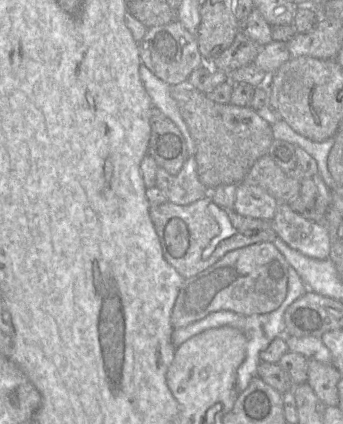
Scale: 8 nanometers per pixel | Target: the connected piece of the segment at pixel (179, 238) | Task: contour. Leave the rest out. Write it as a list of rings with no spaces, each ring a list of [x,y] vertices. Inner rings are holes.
[[[207,194],[189,205],[169,201],[150,206],[150,218],[165,260],[184,279],[194,277],[220,260],[226,253],[255,243],[272,242],[277,237],[270,221],[253,219],[221,206]]]

